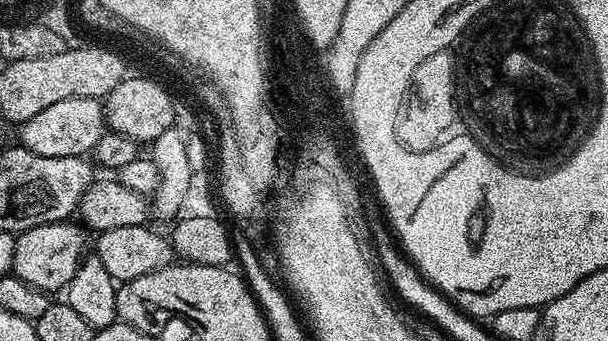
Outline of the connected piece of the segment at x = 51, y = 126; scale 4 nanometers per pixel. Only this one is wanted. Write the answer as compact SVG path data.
M73 97L60 99L52 107L44 107L40 115L21 122L22 137L20 144L36 155L49 157L86 157L93 154L100 135L107 132L106 110L97 97Z

